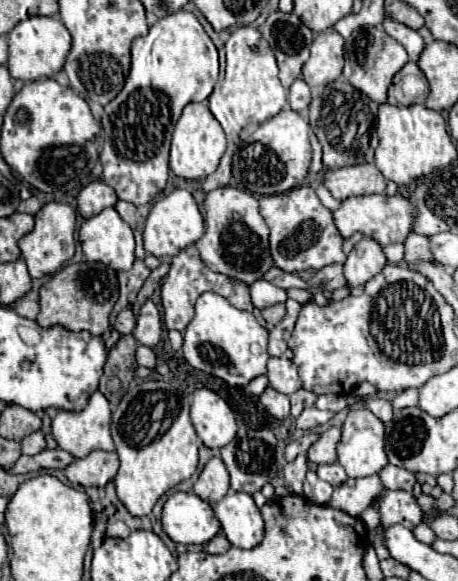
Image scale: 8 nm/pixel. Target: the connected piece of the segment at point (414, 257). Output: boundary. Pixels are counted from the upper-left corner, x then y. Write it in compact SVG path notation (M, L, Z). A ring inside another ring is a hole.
M412 232L408 236L408 240L404 242L404 260L406 264L418 264L418 262L432 262L436 264L436 260L432 258L432 250L430 250L430 238Z

